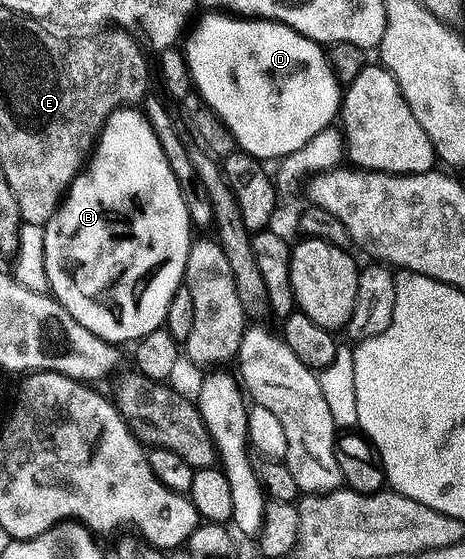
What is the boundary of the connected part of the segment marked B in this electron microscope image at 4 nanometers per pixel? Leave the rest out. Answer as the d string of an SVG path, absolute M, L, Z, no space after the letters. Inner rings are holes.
M131 107L110 116L88 168L70 186L58 214L44 227L42 238L44 270L54 300L80 327L115 347L142 341L165 326L172 296L170 265L178 271L185 270L192 244L192 226L180 183L169 167L147 114L138 112L142 111ZM142 249L154 249L154 262L142 265Z

